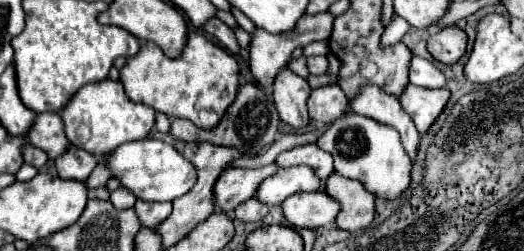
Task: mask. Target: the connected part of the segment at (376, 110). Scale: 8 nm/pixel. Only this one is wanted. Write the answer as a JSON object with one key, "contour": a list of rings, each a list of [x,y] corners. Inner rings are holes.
{"contour":[[[365,86],[361,88],[361,94],[353,100],[353,112],[367,116],[379,124],[387,124],[395,128],[401,136],[403,148],[407,150],[411,162],[417,162],[417,150],[421,142],[421,134],[417,132],[411,116],[403,112],[399,100],[391,94],[381,92],[377,86]]]}

